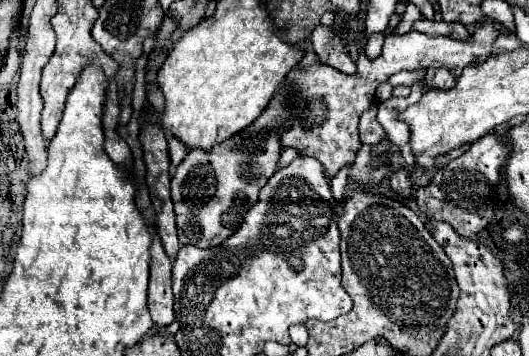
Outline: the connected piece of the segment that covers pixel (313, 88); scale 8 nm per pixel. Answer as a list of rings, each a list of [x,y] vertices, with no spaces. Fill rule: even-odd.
[[[494,21],[478,23],[470,41],[456,41],[450,37],[428,37],[424,33],[412,31],[406,35],[386,35],[384,51],[378,59],[370,61],[364,50],[358,57],[358,71],[354,75],[344,75],[336,71],[334,67],[328,67],[316,59],[310,41],[302,41],[296,45],[304,51],[302,61],[286,75],[286,83],[292,89],[292,95],[296,99],[304,99],[300,103],[302,113],[296,117],[292,127],[288,131],[280,131],[282,149],[294,147],[298,155],[314,157],[322,163],[324,175],[332,179],[344,165],[350,165],[354,161],[356,151],[362,147],[358,137],[358,119],[360,115],[370,107],[374,101],[376,89],[380,83],[388,81],[390,75],[398,71],[416,71],[416,69],[428,69],[428,67],[448,67],[454,77],[460,77],[462,69],[472,65],[474,61],[484,61],[490,55],[490,47],[498,35],[510,35],[508,31],[500,29]]]

